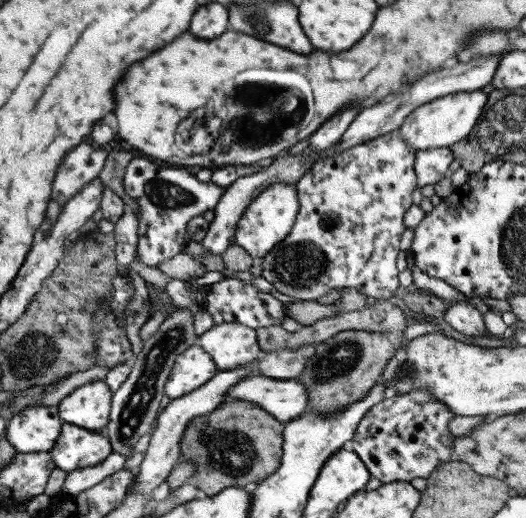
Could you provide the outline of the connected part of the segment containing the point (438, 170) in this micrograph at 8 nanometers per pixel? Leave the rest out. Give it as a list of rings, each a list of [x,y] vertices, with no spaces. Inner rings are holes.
[[[449,147],[417,150],[414,171],[418,186],[434,185],[448,176],[453,159],[454,152]]]

